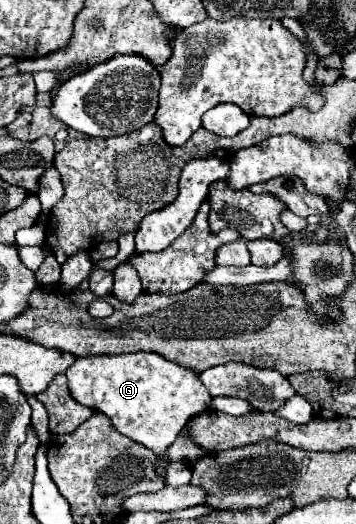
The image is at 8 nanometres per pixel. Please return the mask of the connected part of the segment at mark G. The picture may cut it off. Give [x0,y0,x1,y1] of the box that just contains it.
[66,352,212,456]

